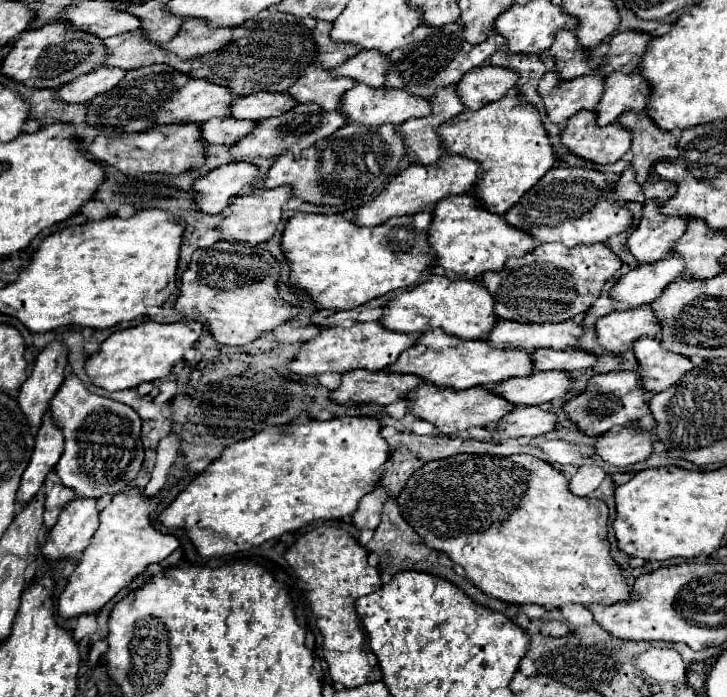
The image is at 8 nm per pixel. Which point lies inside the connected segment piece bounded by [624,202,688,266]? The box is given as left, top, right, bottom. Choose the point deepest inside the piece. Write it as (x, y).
(652, 240)

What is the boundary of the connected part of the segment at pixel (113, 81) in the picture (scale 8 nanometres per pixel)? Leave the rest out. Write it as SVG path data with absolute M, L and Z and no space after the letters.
M100 66L80 78L74 78L62 88L58 88L58 98L62 98L62 102L88 104L94 96L114 88L122 80L124 74L126 74L124 70L116 70L116 68L108 70L106 66Z

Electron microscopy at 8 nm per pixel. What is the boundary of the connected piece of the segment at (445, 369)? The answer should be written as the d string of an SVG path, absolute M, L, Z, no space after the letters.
M428 330L418 336L418 342L410 346L410 350L402 352L394 366L386 368L394 374L414 374L424 382L434 384L436 388L454 388L466 390L474 386L492 388L498 382L504 382L514 376L528 376L534 364L530 362L530 354L524 350L496 350L490 348L486 340L460 340L442 330Z

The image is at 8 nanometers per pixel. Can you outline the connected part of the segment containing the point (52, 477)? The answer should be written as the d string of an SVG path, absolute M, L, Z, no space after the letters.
M52 470L48 474L46 482L44 482L44 496L46 496L46 502L44 502L44 510L46 510L44 512L44 528L50 530L56 524L60 512L66 508L66 502L70 502L70 498L76 498L76 494L74 494L74 490L64 488L60 484L60 478Z

